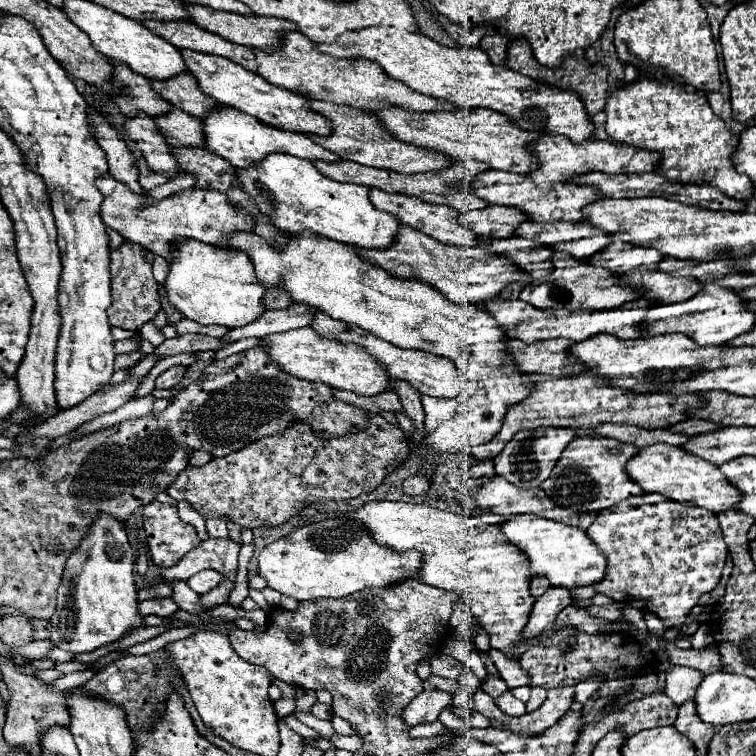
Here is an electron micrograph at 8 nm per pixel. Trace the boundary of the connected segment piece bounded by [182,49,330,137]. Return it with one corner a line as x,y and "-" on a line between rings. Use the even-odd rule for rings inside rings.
182,49
182,55
184,55
188,71
198,79
200,89
206,95
214,97
218,103
234,107
234,109
238,109
246,115
252,115
258,121
262,121
270,127
282,129
282,131
312,133
312,135
320,135
320,137
330,135
330,121
326,117
322,117
320,113
312,111
308,97
294,93
294,91
288,91
284,87
272,85
264,77
250,73
242,65
228,61
228,59
222,59
218,55
202,55
196,51
194,53
186,51
186,49

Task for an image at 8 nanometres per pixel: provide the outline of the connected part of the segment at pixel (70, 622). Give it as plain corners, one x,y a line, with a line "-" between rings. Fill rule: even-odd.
108,513
98,515
90,531
68,557
50,627
52,643
76,655
108,645
134,627
144,627
134,585
134,553
126,537
126,525
120,519

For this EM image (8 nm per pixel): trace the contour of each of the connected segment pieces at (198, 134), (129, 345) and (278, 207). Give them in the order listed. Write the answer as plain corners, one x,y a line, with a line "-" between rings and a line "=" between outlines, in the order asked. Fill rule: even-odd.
182,109
170,111
166,119
154,119
158,121
158,127
166,141
172,147
206,147
204,141
204,129
202,129
202,119
184,113
=
124,339
124,341
116,341
114,343
114,349
118,355
122,353
134,353
140,349
140,341
138,339
=
274,153
262,159
262,163
238,169
236,173
244,191
258,203
258,209
286,233
320,235
366,249
386,249
396,241
400,221
386,211
378,211
370,203
370,187
332,181
310,161

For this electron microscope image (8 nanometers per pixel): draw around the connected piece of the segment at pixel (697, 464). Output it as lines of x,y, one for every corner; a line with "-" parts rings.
666,443
644,447
634,459
630,459
626,467
630,479
640,483
644,491
660,493
678,503
694,503
698,507
712,511
714,515
734,509
742,501
742,493
720,473
720,469
714,463
708,463
680,447
672,447

